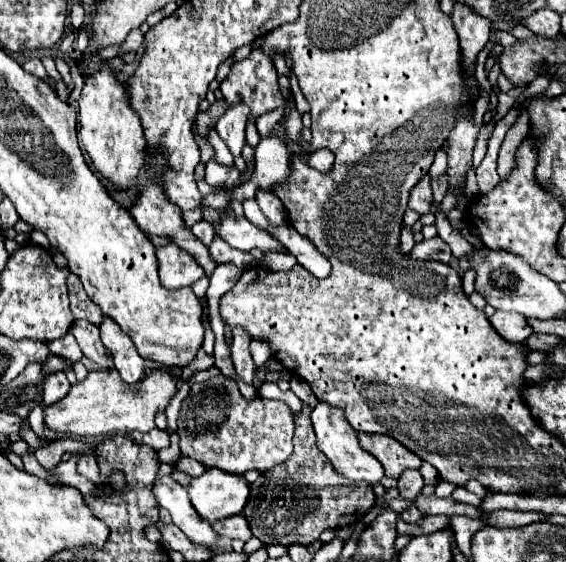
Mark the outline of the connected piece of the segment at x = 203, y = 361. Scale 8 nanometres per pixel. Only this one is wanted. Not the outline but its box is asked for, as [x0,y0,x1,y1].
[180,347,214,379]

